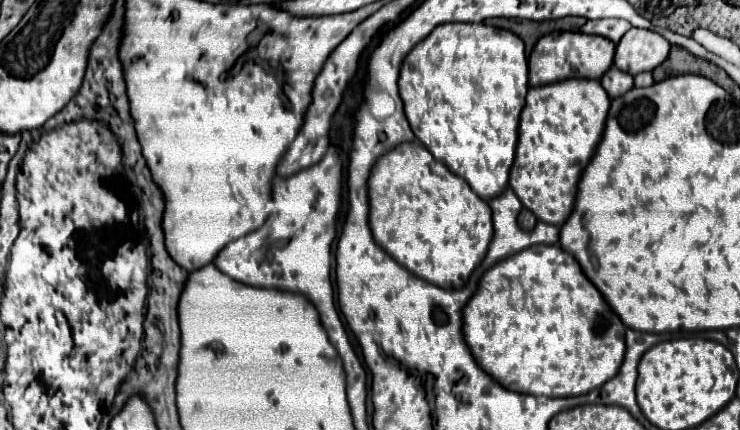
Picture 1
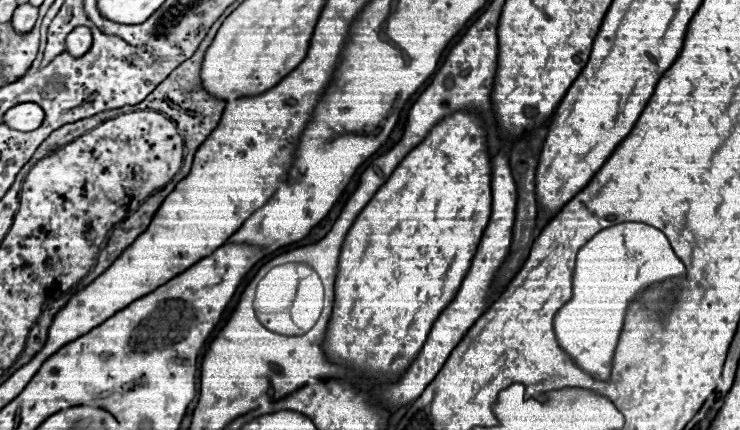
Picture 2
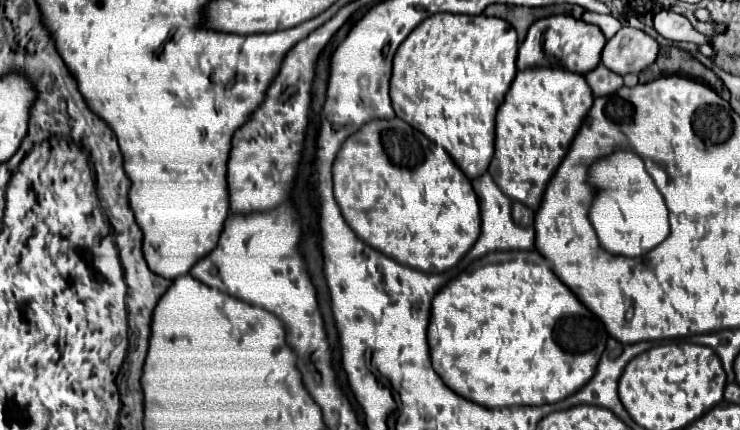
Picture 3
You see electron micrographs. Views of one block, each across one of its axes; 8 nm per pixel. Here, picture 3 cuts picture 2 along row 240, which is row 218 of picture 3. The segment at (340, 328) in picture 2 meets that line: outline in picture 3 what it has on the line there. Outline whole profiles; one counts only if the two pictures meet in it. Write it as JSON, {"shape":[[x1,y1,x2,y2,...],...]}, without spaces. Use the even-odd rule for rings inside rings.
{"shape":[[400,118,370,120,344,140,332,164,334,198,346,224,368,246,422,272,444,272,456,266,480,234,480,208,470,178,454,164,448,152,430,142,420,130]]}

